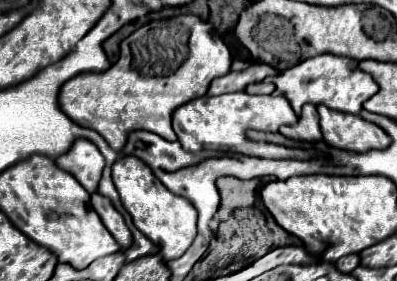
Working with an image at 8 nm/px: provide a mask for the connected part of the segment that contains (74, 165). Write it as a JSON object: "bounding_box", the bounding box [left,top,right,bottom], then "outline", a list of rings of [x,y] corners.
{"bounding_box":[56,138,106,194],"outline":[[[86,138],[74,140],[70,150],[56,158],[56,164],[62,170],[68,170],[70,174],[74,174],[74,178],[90,194],[96,192],[98,182],[102,178],[102,170],[106,166],[106,162],[104,162],[102,154],[98,152],[98,148],[90,140],[86,140]]]}

